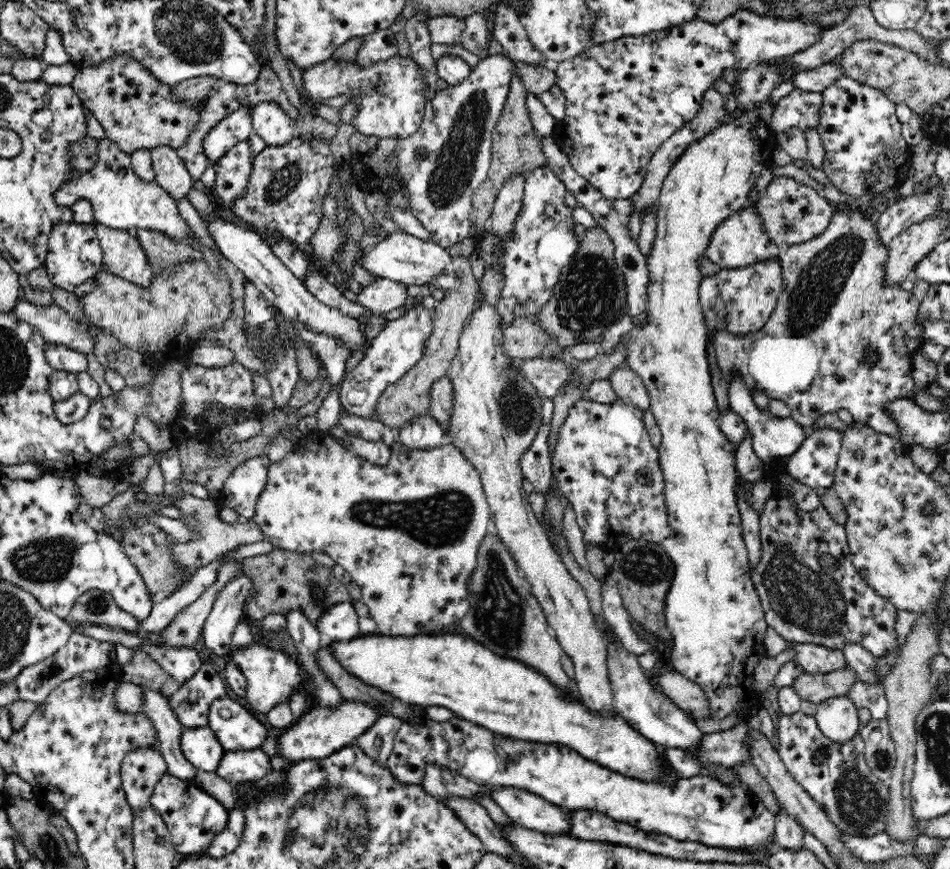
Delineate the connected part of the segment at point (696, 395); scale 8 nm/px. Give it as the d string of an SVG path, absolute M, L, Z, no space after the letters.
M783 59L774 61L764 61L753 64L748 70L740 72L736 76L736 82L732 84L736 100L738 101L737 108L743 110L742 115L735 120L726 120L725 123L720 123L715 129L707 132L704 136L696 139L688 148L683 150L683 153L677 158L677 161L670 167L670 170L665 176L663 185L661 186L661 195L659 196L654 212L657 215L658 226L656 226L656 240L654 240L654 248L652 252L646 256L646 263L648 263L648 300L646 300L646 324L644 326L633 326L633 329L625 336L626 340L626 366L630 367L648 389L650 395L650 412L657 420L657 426L661 431L660 444L660 469L664 478L665 488L664 497L666 509L668 509L668 523L670 523L673 532L668 538L664 538L661 543L662 549L668 554L675 567L675 574L673 576L666 600L665 600L665 617L666 626L672 633L672 650L670 650L670 666L673 670L681 675L684 675L688 680L695 682L703 690L708 701L709 713L713 718L726 718L730 714L739 716L742 720L755 719L757 712L763 707L761 704L761 696L756 690L756 678L754 677L754 670L758 666L758 662L766 657L766 649L764 649L764 638L766 638L766 630L768 630L768 623L765 621L765 612L759 599L759 594L756 592L754 583L751 581L751 565L748 557L748 550L744 542L743 528L741 523L741 514L737 507L738 495L738 481L741 479L737 468L735 467L735 452L736 446L732 445L728 438L724 437L722 429L720 429L720 409L717 405L716 395L712 388L712 380L710 379L710 369L708 367L708 357L706 354L706 347L710 341L708 338L707 324L705 316L699 299L699 286L701 278L703 277L697 267L697 262L705 257L705 250L707 249L709 240L711 239L713 230L724 222L730 214L741 210L742 207L749 206L749 193L755 186L760 172L770 163L772 156L773 132L770 126L772 120L772 112L774 112L775 104L770 101L770 94L772 90L776 90L781 83L789 79L790 73L782 64Z

